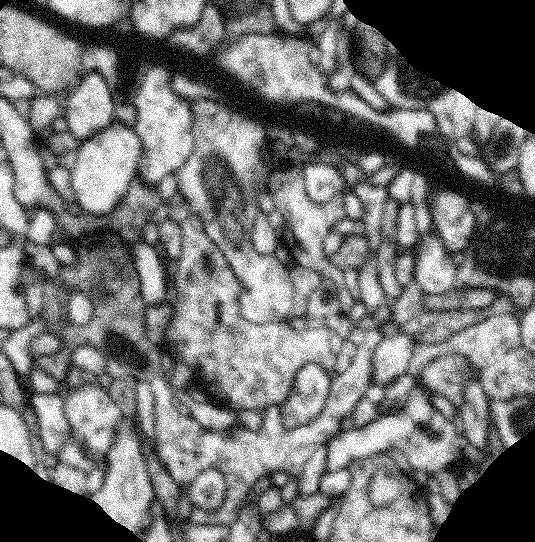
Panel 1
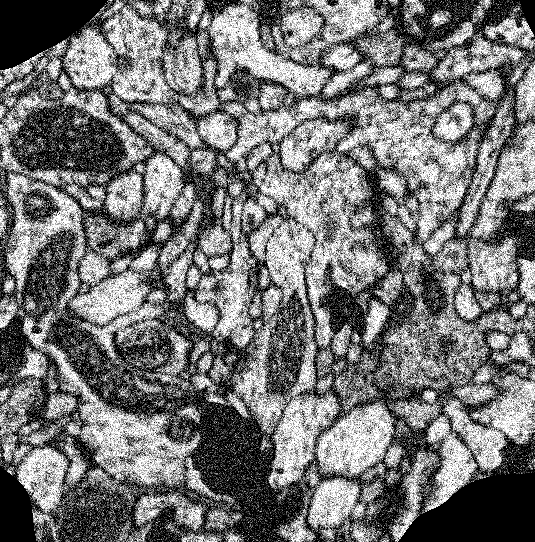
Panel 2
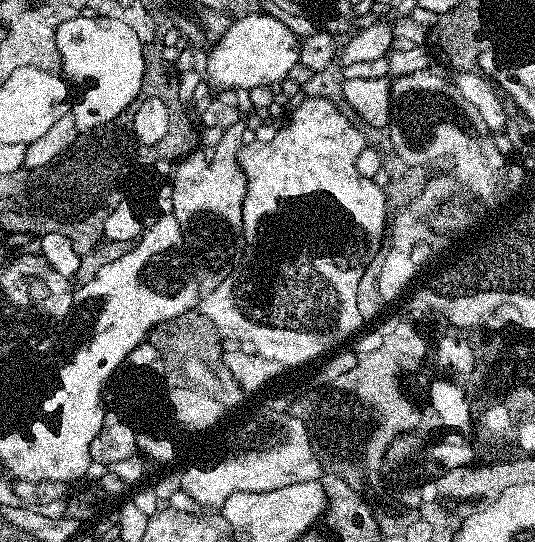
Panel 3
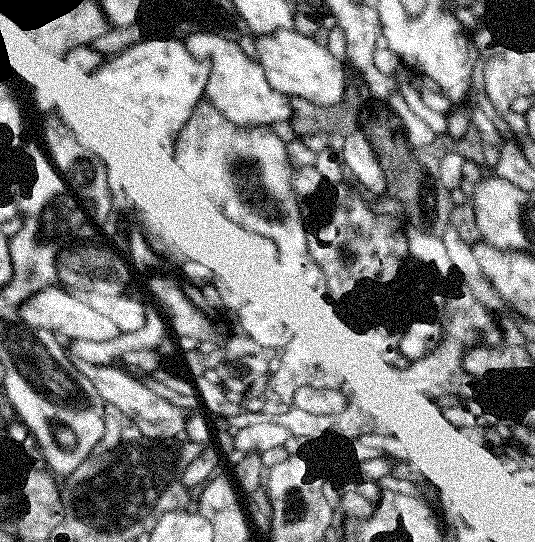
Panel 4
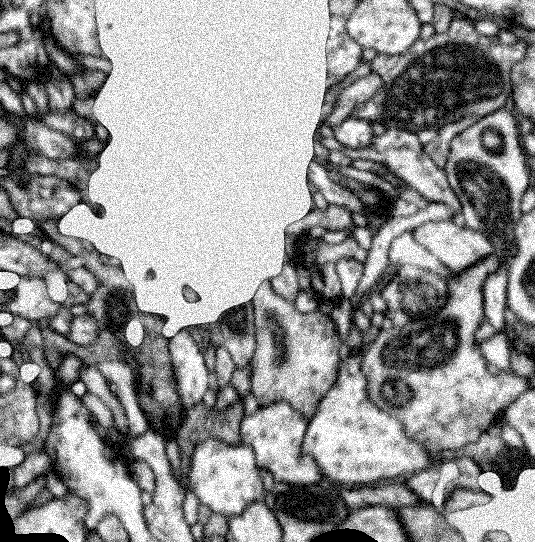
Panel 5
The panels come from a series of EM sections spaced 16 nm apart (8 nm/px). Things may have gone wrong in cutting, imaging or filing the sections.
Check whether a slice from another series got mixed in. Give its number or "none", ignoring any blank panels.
3

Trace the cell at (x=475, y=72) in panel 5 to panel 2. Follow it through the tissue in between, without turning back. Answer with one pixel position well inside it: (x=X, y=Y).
(x=77, y=138)

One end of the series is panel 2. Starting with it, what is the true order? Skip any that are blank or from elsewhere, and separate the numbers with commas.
2, 1, 4, 5

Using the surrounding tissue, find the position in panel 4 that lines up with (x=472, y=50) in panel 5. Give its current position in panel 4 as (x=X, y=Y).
(x=103, y=526)

